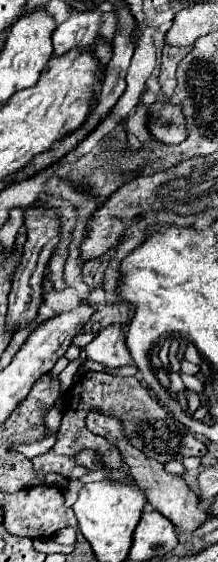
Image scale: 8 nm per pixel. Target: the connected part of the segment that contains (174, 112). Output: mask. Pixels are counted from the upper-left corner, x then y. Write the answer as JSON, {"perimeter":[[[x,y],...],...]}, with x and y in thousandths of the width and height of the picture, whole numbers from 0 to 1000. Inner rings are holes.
{"perimeter":[[[711,181],[674,192],[674,206],[674,228],[720,249],[757,256],[821,256],[858,246],[849,210],[821,189],[784,189],[775,181]]]}

